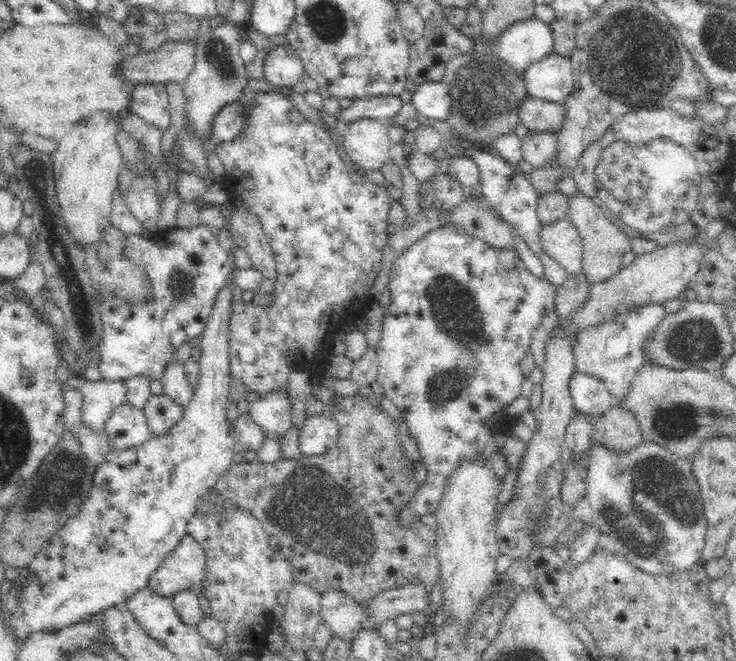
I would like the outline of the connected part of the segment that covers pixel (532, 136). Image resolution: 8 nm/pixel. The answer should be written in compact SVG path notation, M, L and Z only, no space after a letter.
M559 132L531 133L523 139L523 155L534 169L552 169L566 176L572 167L559 160Z

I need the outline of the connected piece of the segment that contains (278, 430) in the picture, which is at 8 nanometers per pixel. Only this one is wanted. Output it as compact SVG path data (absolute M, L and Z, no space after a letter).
M272 394L268 398L254 399L249 405L248 416L264 431L266 438L279 442L290 428L289 398Z

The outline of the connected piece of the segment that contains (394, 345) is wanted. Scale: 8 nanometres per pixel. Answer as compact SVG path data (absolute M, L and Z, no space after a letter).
M448 224L432 228L424 236L420 236L418 240L408 244L391 264L391 268L388 270L388 277L389 281L386 284L386 288L390 290L390 306L388 306L384 320L382 339L375 346L379 363L376 381L382 385L381 394L390 399L392 404L400 410L410 438L418 446L418 454L420 454L420 460L424 464L427 474L426 480L422 484L414 484L412 496L400 508L396 508L392 514L394 523L398 523L404 529L410 529L414 523L418 523L422 516L429 513L434 514L440 508L444 492L450 486L449 478L462 466L481 466L486 471L492 471L494 456L500 456L504 460L504 464L506 464L507 471L510 470L516 480L514 490L517 491L517 482L523 471L523 462L526 456L528 456L528 446L530 445L528 442L524 442L522 438L516 436L516 422L521 421L522 417L516 415L514 420L510 420L510 416L507 416L504 410L514 400L521 397L522 382L525 379L529 379L532 373L532 366L534 366L535 361L530 349L531 337L533 332L542 325L544 317L553 312L555 286L550 284L544 277L538 278L531 271L528 271L522 259L516 253L516 249L502 250L492 248L484 240L468 234L464 227Z

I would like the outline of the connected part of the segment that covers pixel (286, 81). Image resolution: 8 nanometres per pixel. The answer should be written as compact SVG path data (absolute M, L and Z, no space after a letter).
M271 46L262 62L264 80L274 86L291 87L305 77L298 54L289 46Z

